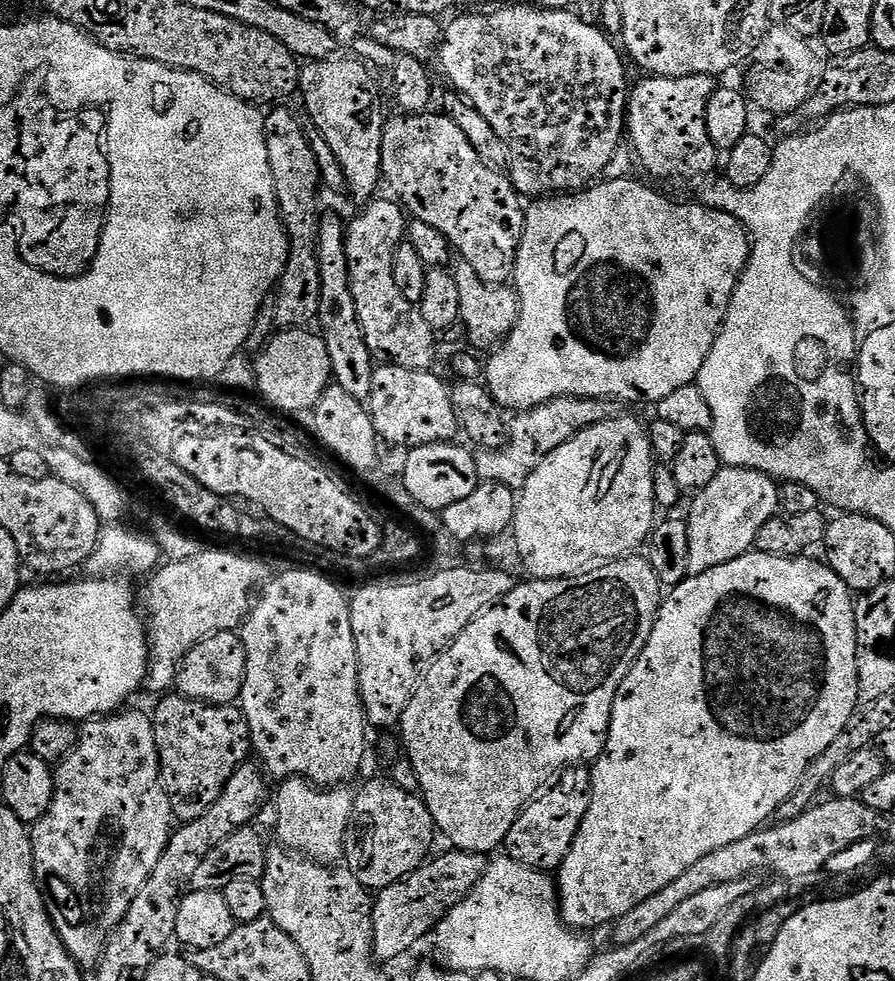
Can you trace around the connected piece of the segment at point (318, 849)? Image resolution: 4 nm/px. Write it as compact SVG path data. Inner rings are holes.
M289 778L279 785L280 789L275 789L274 792L274 804L276 800L276 836L281 845L285 849L291 850L293 853L299 854L301 857L307 858L313 862L336 862L343 857L344 854L344 839L346 838L346 826L350 822L350 814L352 813L352 807L356 801L353 789L348 786L328 786L320 787L314 784L308 783L306 780L301 780L299 778Z

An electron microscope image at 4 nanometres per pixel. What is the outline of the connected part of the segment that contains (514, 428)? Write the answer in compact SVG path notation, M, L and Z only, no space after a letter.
M560 396L538 407L517 411L513 415L515 417L509 419L503 448L481 449L475 453L475 469L480 480L483 483L506 485L513 490L523 488L530 474L546 457L556 452L558 446L571 440L576 432L615 417L618 412L616 408L615 401Z

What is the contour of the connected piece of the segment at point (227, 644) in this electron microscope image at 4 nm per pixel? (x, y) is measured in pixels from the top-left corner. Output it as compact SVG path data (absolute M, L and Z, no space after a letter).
M215 632L190 649L176 674L175 691L187 700L201 700L203 704L235 705L240 699L246 674L246 650L236 632Z

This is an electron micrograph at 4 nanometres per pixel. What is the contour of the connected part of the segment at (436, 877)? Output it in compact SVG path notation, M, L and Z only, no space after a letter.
M447 850L440 857L429 859L420 865L416 871L411 872L404 880L392 884L389 888L379 889L375 893L372 902L372 950L375 959L380 962L384 960L396 960L404 956L424 935L431 933L439 924L440 920L458 902L462 902L478 886L482 874L488 869L489 861L478 852L458 852Z

